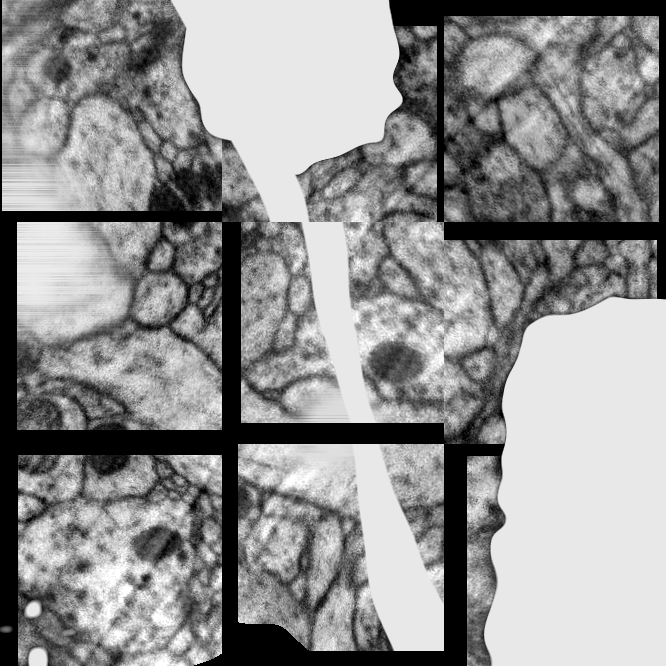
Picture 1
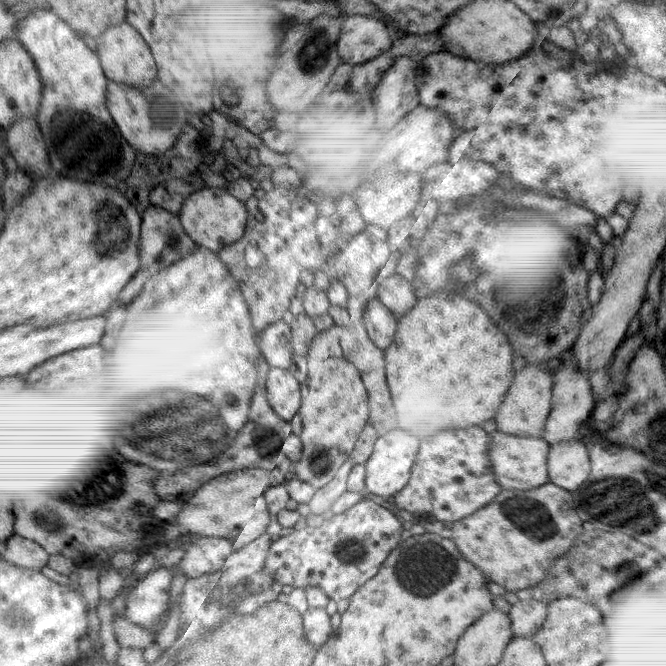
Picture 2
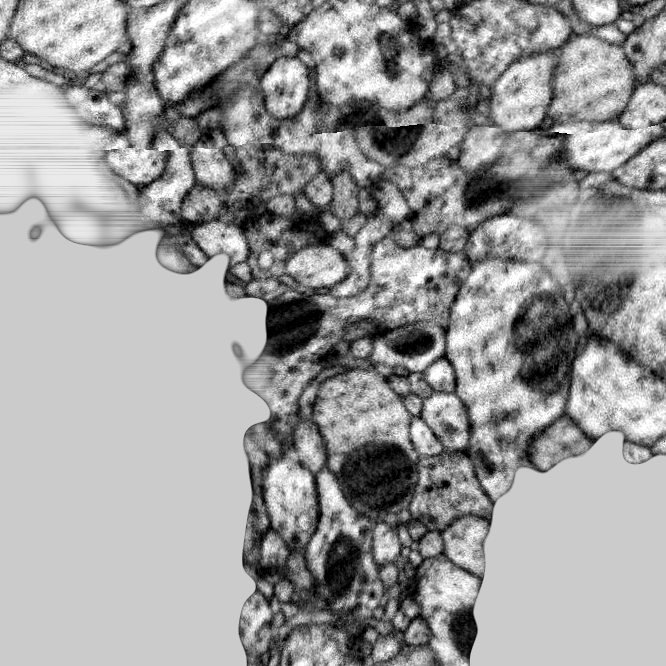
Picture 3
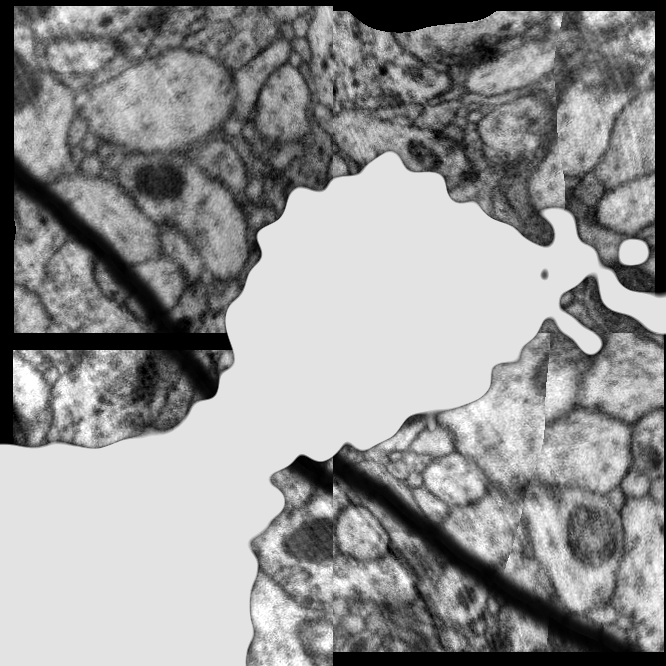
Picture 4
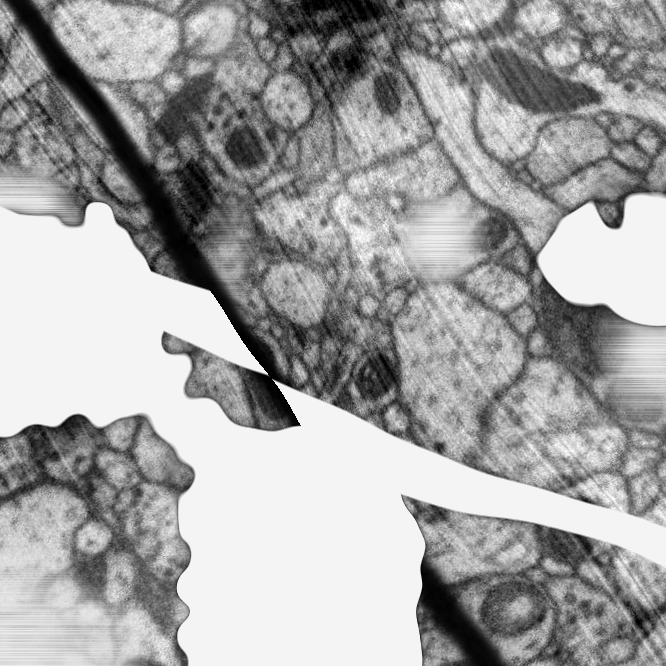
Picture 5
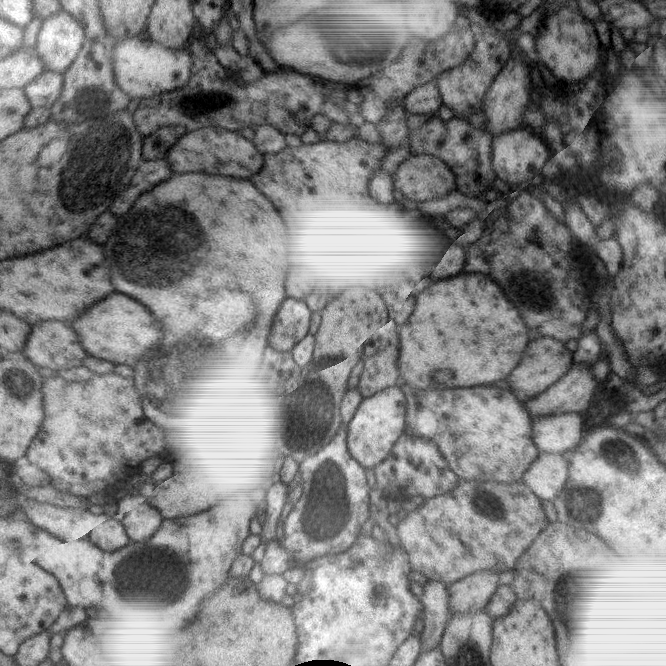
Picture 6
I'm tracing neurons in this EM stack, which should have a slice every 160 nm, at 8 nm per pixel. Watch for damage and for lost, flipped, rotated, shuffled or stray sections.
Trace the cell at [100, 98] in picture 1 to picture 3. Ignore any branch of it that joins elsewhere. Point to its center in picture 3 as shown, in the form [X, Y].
[512, 340]

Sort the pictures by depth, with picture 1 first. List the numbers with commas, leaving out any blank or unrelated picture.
1, 5, 4, 3, 6, 2

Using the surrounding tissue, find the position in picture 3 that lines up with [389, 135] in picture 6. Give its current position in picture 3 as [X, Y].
[347, 231]

